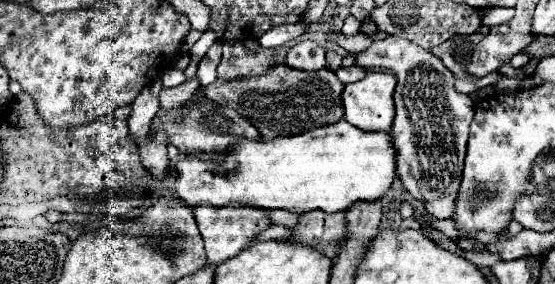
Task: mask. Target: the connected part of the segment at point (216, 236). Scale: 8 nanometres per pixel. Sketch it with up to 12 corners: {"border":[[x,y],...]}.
{"border":[[195,206],[211,264],[269,226],[255,206]]}

